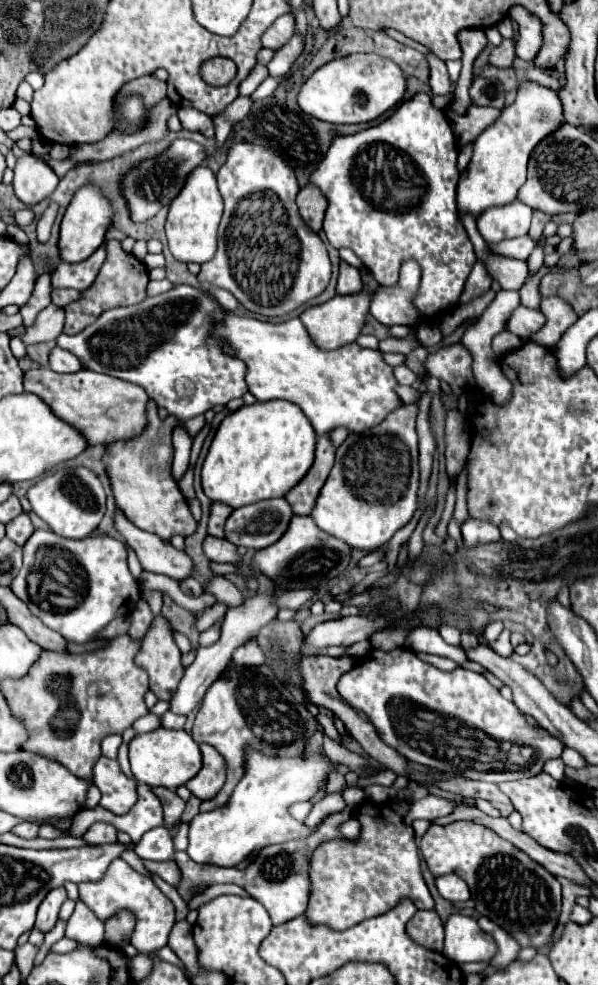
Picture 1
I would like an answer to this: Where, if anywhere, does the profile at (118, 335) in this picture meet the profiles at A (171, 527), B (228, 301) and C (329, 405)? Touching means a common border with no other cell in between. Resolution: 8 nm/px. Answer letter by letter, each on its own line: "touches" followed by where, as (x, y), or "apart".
A: touches (173, 447)
B: touches (216, 300)
C: touches (231, 353)

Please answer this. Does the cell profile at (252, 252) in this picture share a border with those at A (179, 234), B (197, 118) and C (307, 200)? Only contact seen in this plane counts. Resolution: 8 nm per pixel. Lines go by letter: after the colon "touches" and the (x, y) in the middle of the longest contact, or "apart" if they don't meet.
A: touches (219, 221)
B: apart
C: touches (301, 216)

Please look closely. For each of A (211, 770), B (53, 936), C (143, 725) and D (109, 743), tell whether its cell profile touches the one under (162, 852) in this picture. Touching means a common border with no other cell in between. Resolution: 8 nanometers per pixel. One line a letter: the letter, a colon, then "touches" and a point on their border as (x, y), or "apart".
A: apart
B: apart
C: apart
D: apart

